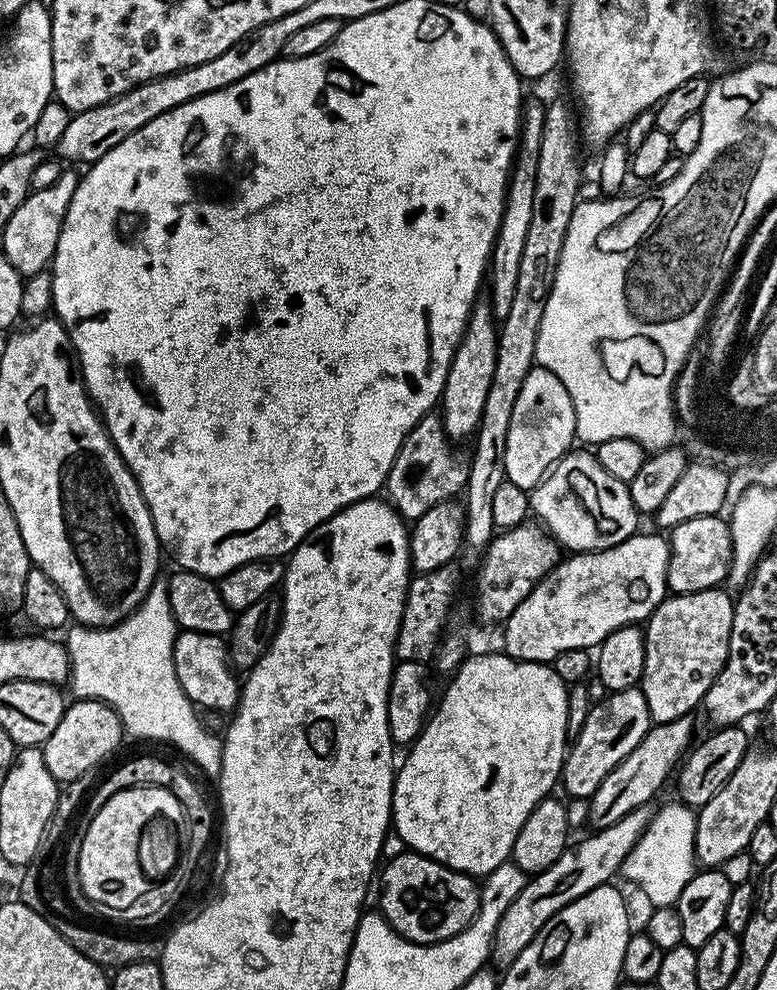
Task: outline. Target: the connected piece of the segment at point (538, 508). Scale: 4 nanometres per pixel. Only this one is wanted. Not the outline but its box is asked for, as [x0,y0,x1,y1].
[530,450,638,553]

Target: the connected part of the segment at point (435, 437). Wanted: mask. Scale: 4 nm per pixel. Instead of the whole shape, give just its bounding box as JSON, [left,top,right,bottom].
[386,414,468,522]

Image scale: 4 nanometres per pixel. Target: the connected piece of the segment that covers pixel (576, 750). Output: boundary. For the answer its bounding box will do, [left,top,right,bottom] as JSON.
[562,688,653,798]

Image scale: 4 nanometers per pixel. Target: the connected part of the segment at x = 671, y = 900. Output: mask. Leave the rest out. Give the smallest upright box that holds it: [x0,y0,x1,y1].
[622,803,698,908]

